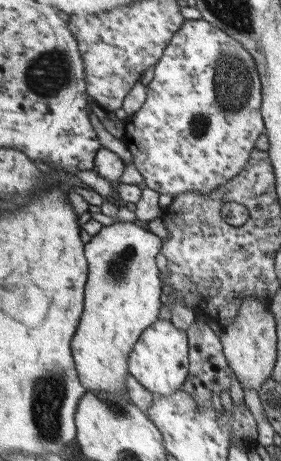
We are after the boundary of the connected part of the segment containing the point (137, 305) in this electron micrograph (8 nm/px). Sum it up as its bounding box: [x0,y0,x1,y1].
[71,221,162,392]

